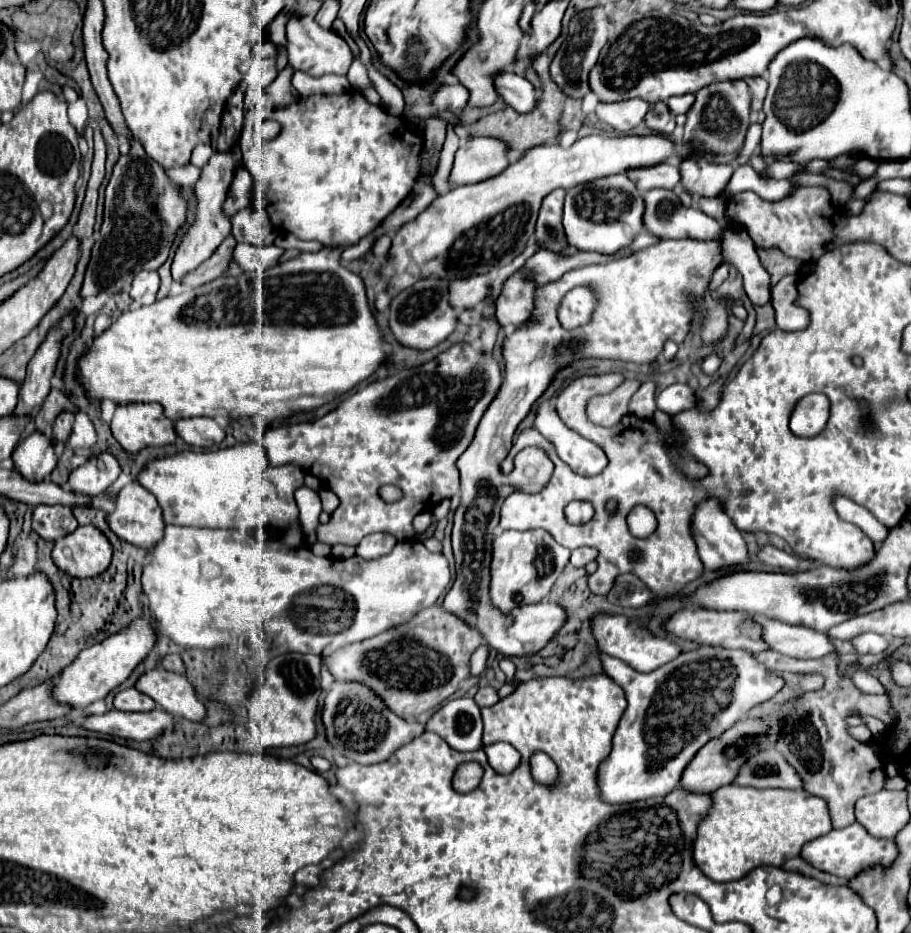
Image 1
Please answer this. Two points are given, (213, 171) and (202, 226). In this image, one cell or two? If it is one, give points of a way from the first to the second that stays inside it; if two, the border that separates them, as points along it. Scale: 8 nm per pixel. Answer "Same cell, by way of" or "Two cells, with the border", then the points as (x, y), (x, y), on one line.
Same cell, by way of (207, 199)

